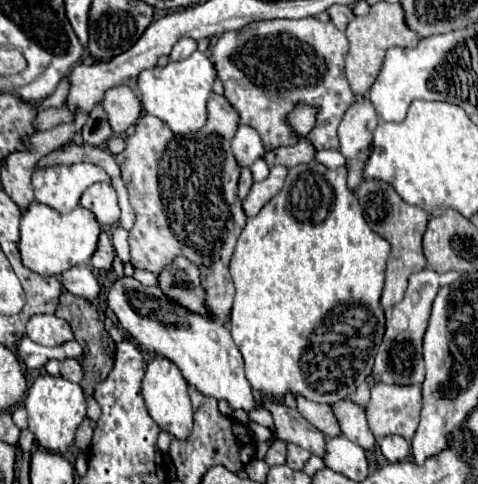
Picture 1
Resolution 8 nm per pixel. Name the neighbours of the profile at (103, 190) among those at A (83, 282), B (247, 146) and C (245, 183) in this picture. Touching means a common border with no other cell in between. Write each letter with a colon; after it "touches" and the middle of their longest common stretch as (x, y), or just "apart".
A: apart
B: apart
C: apart

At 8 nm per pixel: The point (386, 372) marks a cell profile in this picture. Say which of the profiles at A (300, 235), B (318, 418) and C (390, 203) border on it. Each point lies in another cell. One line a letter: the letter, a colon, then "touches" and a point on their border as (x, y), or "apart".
A: touches (383, 335)
B: apart
C: touches (406, 287)

